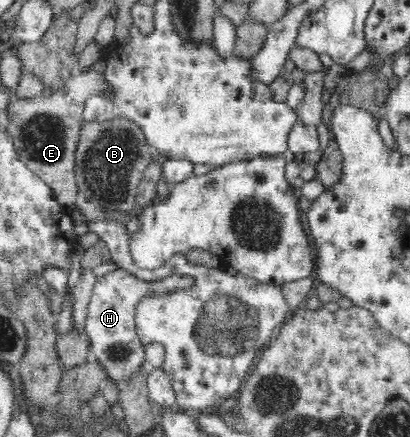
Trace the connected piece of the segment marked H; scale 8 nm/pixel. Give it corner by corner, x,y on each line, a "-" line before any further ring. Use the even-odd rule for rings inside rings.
120,268
97,277
88,307
85,333
89,340
89,358
102,366
106,372
106,379
110,378
120,388
126,386
136,375
142,374
145,343
139,339
135,321
135,308
140,298
144,294
154,294
158,290
160,294
164,294
176,288
189,288
191,285
192,277
186,275
168,275
159,283
144,283

